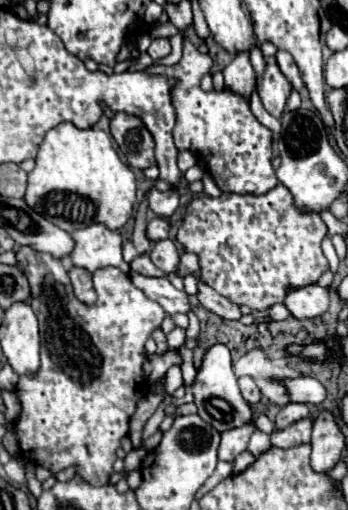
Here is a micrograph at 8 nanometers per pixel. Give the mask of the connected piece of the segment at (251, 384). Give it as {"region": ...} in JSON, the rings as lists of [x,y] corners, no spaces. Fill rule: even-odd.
{"region":[[[240,377],[240,379],[238,379],[238,387],[240,387],[240,391],[242,391],[242,397],[244,397],[250,405],[254,405],[254,403],[260,401],[260,389],[258,389],[258,385],[256,385],[256,381],[254,381],[252,377]]]}

